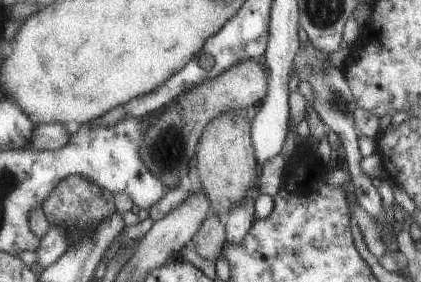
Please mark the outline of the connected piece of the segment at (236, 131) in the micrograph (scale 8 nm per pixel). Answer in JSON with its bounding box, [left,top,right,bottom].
[194,111,255,219]

